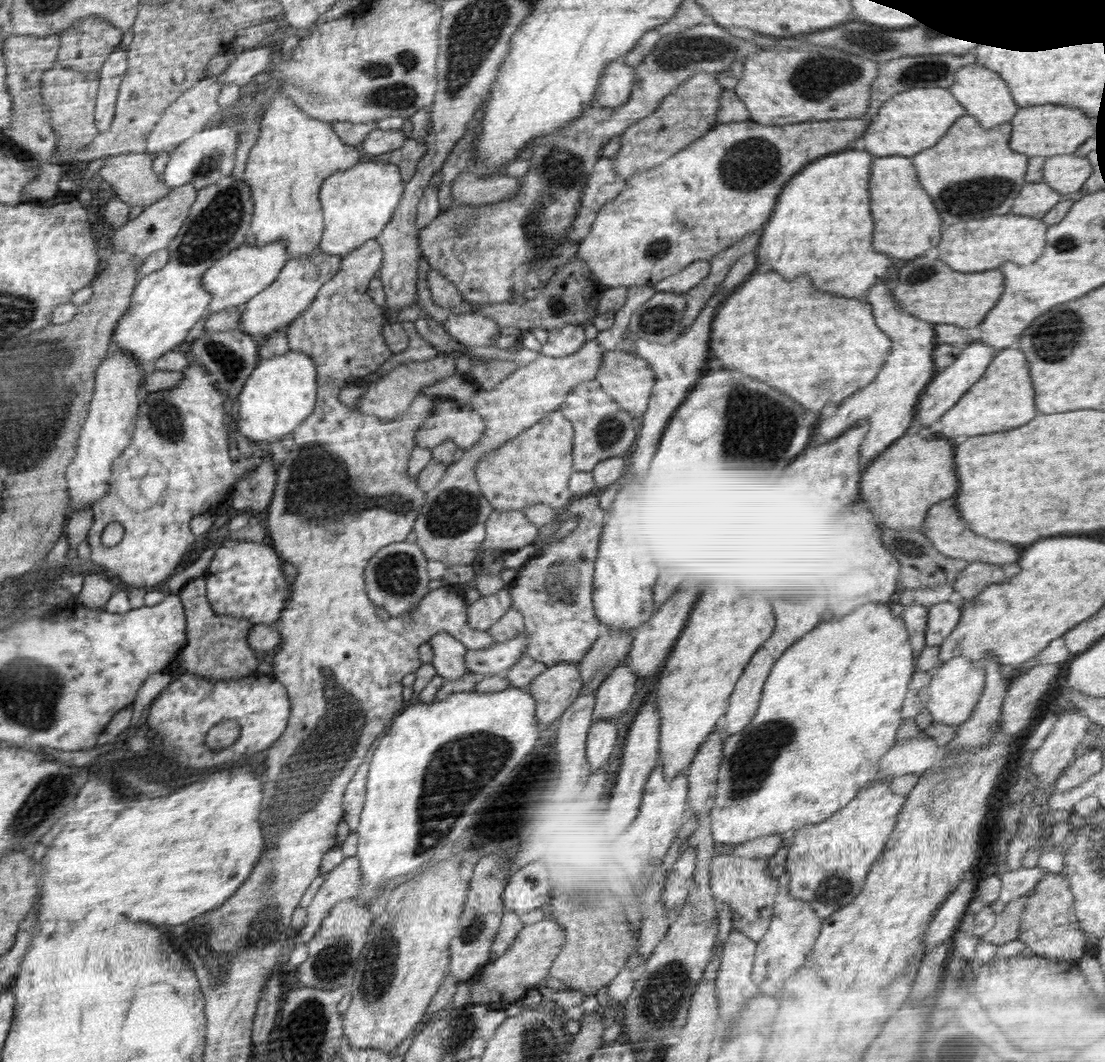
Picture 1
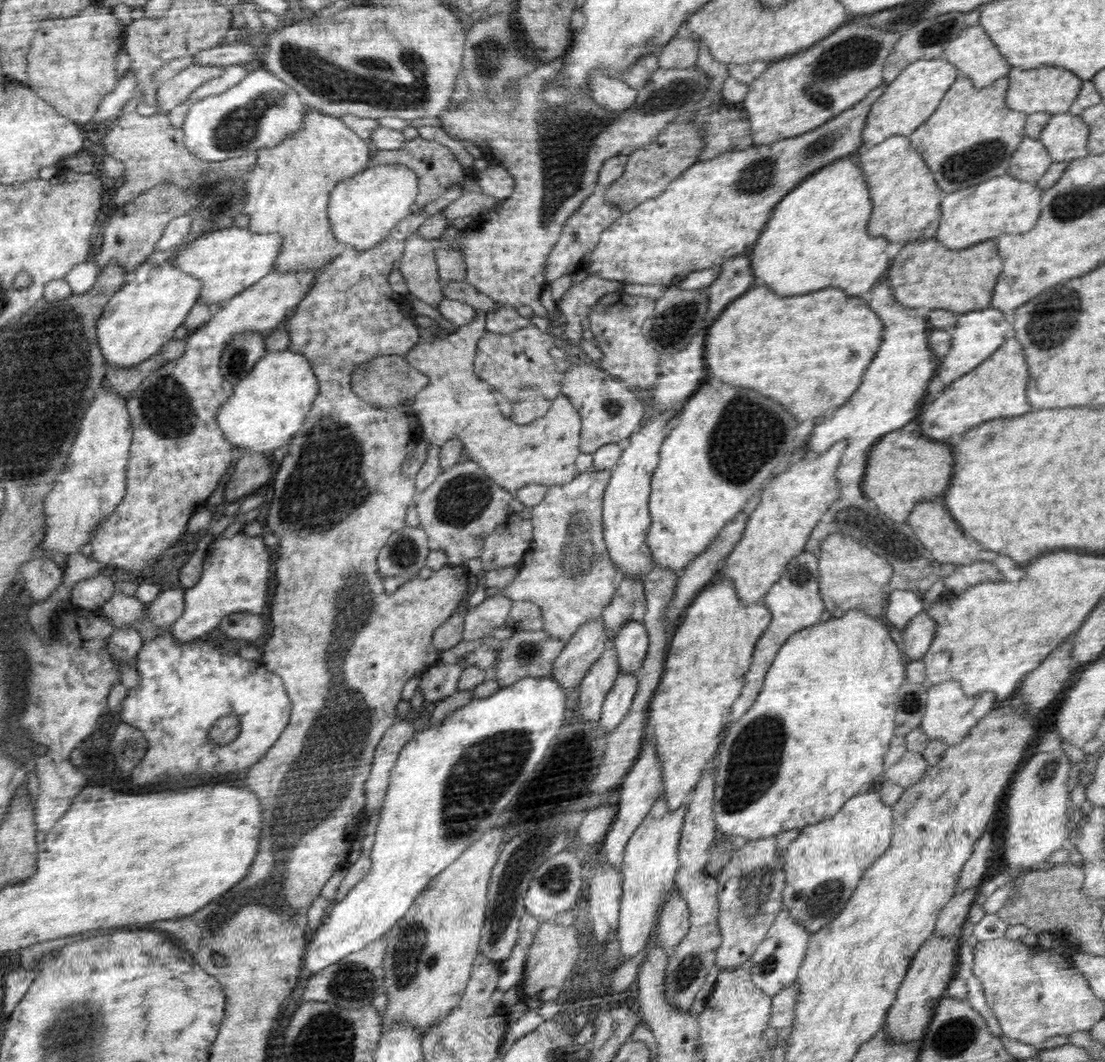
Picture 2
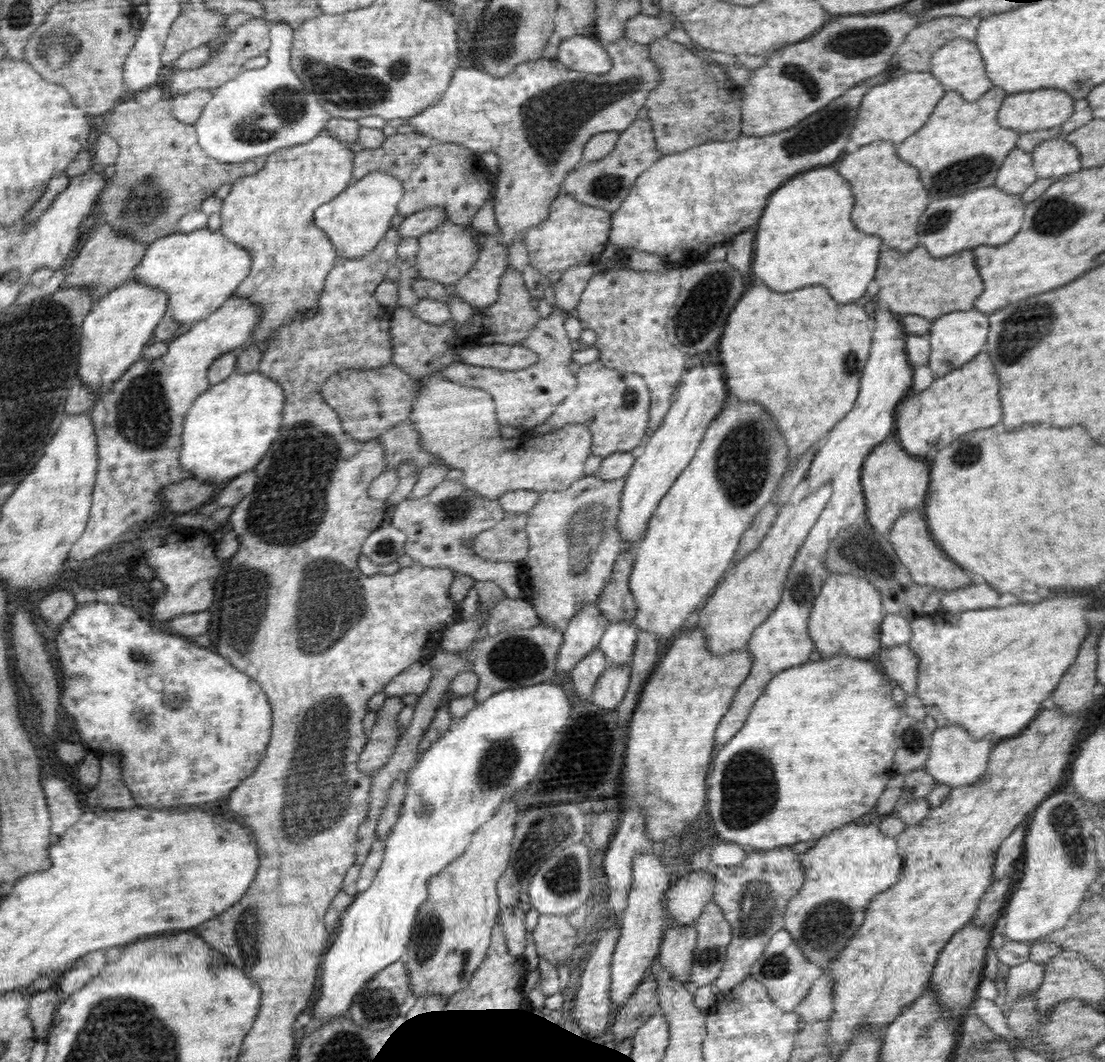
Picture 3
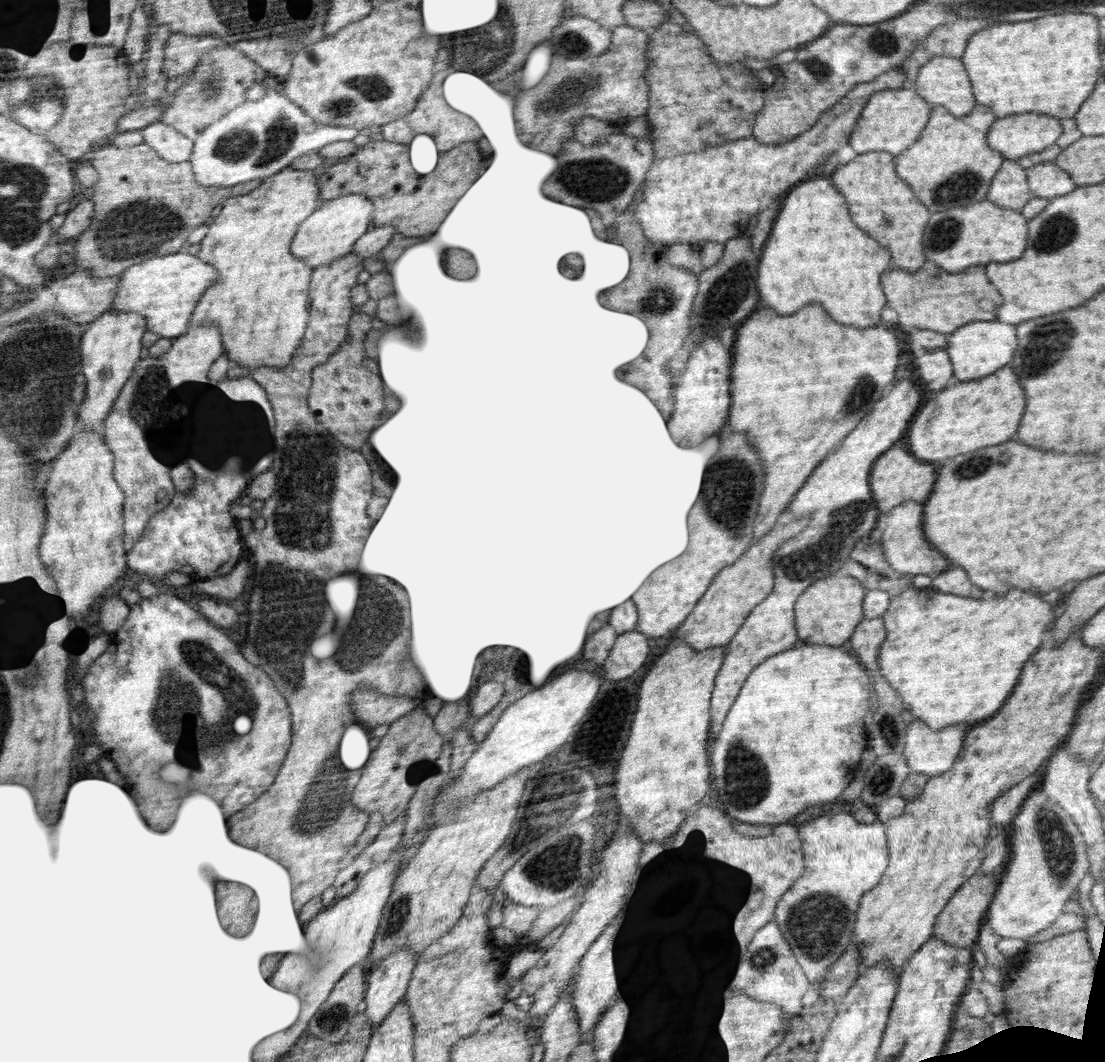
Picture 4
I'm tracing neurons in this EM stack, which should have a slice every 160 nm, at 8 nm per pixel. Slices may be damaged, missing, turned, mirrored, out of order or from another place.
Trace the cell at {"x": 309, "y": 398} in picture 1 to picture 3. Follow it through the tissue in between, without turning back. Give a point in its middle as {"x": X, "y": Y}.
{"x": 230, "y": 431}

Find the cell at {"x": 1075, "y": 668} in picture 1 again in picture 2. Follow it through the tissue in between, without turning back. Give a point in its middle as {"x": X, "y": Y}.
{"x": 1099, "y": 687}

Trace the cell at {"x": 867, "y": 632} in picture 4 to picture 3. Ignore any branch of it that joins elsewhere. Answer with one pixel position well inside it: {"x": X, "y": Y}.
{"x": 900, "y": 664}

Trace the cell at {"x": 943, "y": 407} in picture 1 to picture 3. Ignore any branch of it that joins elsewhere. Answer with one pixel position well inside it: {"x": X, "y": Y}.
{"x": 954, "y": 341}

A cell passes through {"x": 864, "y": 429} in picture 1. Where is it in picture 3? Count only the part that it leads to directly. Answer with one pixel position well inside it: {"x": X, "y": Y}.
{"x": 748, "y": 599}

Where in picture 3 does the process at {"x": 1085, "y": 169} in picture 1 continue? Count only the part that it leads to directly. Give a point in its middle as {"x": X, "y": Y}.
{"x": 1054, "y": 159}

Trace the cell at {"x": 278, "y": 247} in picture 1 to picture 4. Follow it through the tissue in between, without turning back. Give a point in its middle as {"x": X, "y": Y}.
{"x": 166, "y": 289}

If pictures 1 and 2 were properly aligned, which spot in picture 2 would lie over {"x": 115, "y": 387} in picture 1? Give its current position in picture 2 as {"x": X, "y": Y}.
{"x": 117, "y": 373}

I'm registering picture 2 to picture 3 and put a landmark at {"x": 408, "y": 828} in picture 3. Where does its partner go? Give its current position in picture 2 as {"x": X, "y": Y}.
{"x": 402, "y": 827}

